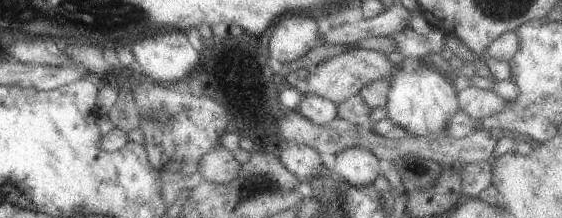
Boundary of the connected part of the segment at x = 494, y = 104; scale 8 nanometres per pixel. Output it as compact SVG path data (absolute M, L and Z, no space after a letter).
M467 87L456 91L457 106L467 116L483 118L499 114L507 107L507 101L492 90Z

